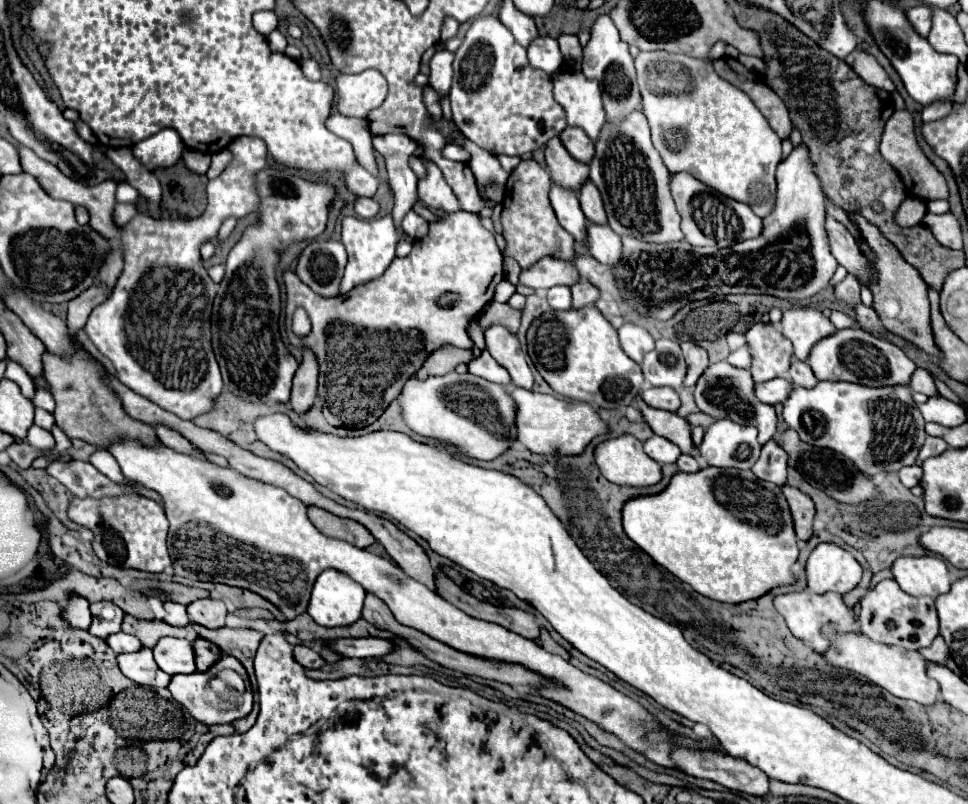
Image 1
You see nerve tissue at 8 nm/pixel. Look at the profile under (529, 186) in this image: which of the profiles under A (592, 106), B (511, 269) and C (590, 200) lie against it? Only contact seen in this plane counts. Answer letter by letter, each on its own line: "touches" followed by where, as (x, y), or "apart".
A: apart
B: touches (514, 260)
C: apart

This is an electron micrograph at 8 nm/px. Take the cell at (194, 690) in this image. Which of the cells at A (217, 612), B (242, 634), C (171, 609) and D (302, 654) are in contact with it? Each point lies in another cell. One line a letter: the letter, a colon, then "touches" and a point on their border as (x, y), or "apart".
A: apart
B: touches (241, 665)
C: apart
D: apart

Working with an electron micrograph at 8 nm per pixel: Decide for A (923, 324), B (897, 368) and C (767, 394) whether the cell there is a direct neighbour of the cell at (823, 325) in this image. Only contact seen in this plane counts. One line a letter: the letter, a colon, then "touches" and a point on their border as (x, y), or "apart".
A: apart
B: touches (819, 341)
C: apart

